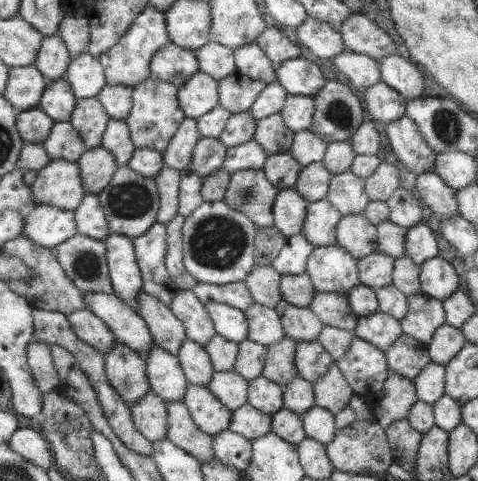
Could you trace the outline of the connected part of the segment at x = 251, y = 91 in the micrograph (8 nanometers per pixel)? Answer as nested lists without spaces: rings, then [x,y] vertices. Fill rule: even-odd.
[[[239,72],[218,81],[220,105],[232,114],[250,111],[259,94],[268,86]]]

